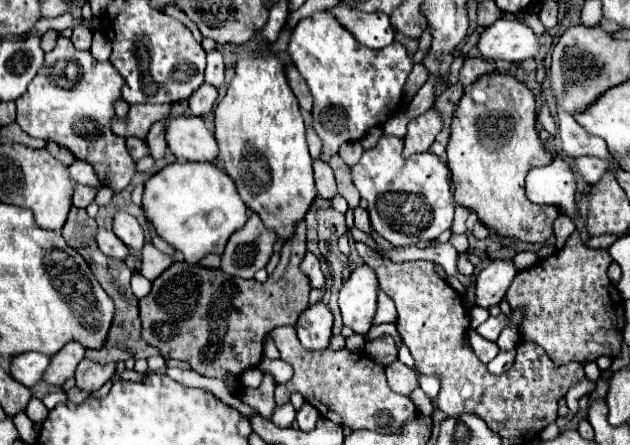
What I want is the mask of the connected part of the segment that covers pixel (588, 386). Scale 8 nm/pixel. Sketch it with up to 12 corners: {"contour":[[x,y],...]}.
{"contour":[[586,376],[572,384],[566,402],[576,414],[578,400],[596,390],[596,382]]}

